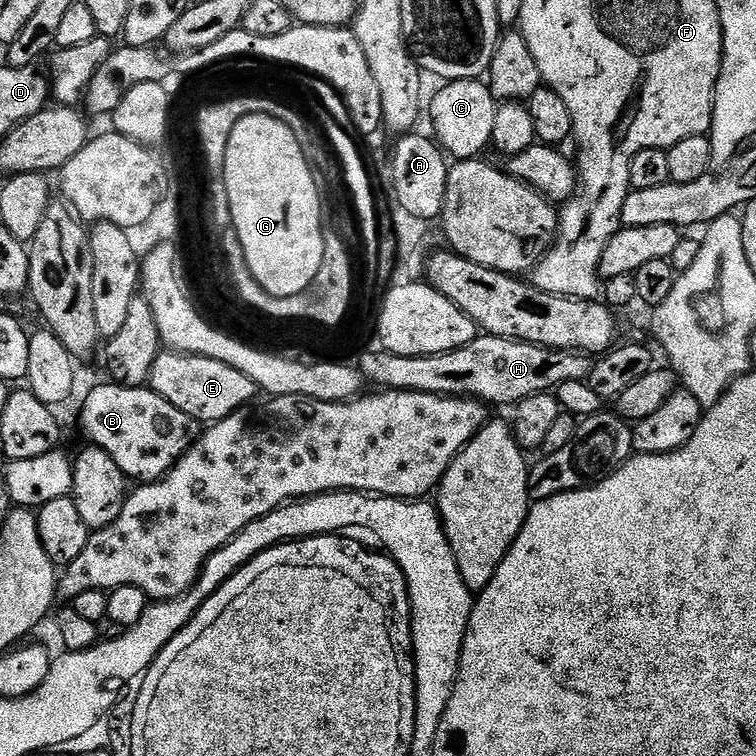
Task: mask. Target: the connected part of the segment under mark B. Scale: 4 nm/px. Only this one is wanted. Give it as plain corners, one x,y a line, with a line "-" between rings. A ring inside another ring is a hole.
107,382
92,388
84,396
84,409
80,412
80,424
95,447
106,450
110,458
118,464
129,481
140,484
151,484
153,480
160,480
166,476
176,461
181,460
198,439
198,424
190,418
190,414
182,414
178,406
166,402
162,394
155,392
152,387
131,388
125,384

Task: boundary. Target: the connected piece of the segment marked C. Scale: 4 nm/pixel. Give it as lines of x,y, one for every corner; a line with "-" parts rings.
459,80
451,81
440,87
430,104
430,116
434,130
432,130
437,143
452,157
455,161
477,159
483,152
484,148
491,145
494,130
494,114
498,107
498,102
493,98
487,83
477,80

